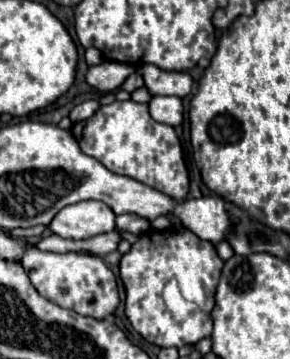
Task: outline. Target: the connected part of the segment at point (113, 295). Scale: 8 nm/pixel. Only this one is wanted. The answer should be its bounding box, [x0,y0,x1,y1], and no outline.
[20,245,120,319]

